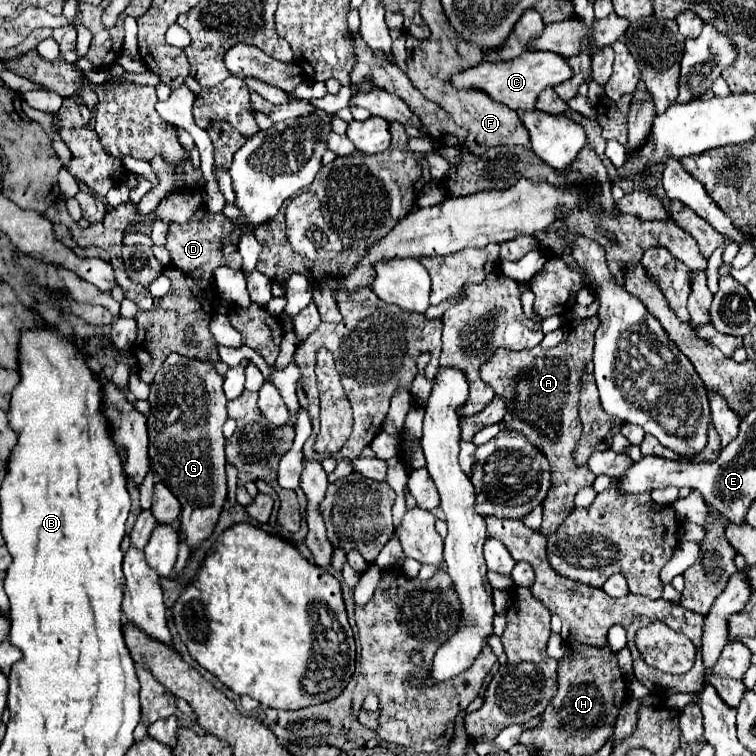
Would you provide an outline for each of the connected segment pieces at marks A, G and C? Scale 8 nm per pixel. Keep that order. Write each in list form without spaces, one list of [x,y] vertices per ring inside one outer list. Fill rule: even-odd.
[[[598,317],[568,321],[562,327],[564,339],[554,349],[542,349],[542,347],[534,347],[528,351],[496,349],[492,357],[480,365],[480,375],[484,383],[488,383],[490,387],[498,387],[496,393],[504,397],[506,427],[520,429],[524,437],[532,445],[536,445],[550,461],[552,487],[548,489],[548,495],[542,503],[544,521],[540,527],[540,533],[544,537],[556,533],[556,527],[560,527],[560,523],[574,511],[574,495],[582,487],[590,487],[596,479],[596,475],[586,465],[578,467],[572,459],[572,451],[578,445],[578,437],[582,431],[578,419],[578,395],[582,389],[580,377],[582,369],[592,357],[596,327],[598,327]],[[524,357],[528,363],[526,367],[524,367]]]
[[[170,353],[160,371],[154,377],[154,383],[150,385],[150,397],[148,397],[152,409],[150,409],[150,425],[162,431],[148,431],[150,433],[150,463],[154,471],[162,477],[164,485],[178,497],[182,503],[182,517],[180,517],[180,533],[186,539],[190,549],[196,549],[200,541],[210,537],[218,515],[222,511],[222,505],[226,501],[226,459],[224,459],[224,435],[222,435],[222,425],[228,419],[226,413],[226,397],[222,391],[222,377],[214,371],[212,363],[208,361],[198,361],[198,359],[188,359],[182,357],[180,353]],[[196,365],[206,365],[206,373],[196,367]]]
[[[524,51],[524,55],[516,57],[514,61],[482,61],[468,71],[462,71],[452,77],[454,87],[478,87],[492,95],[498,103],[504,103],[512,111],[532,111],[538,95],[548,89],[556,87],[572,77],[572,69],[562,55],[550,51]]]

